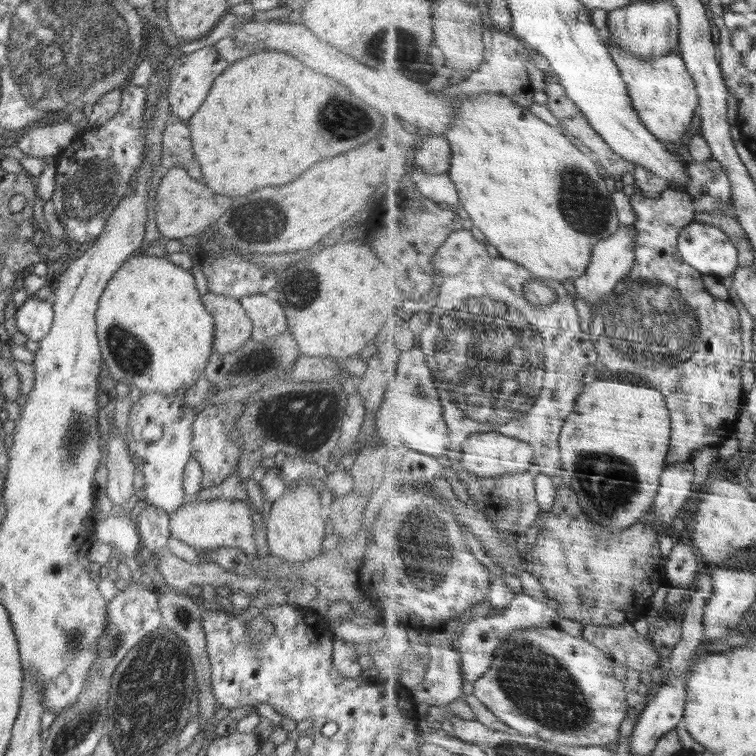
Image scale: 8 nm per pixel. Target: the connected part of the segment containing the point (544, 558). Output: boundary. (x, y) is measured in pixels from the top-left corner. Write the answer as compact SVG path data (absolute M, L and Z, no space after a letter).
M568 484L558 489L556 506L550 512L541 512L540 532L537 543L525 552L527 571L535 575L544 586L548 598L559 603L558 615L565 619L580 622L583 625L600 626L626 625L645 616L654 594L667 582L666 562L662 560L660 531L644 524L637 525L619 533L606 530L595 524L580 505L578 493Z

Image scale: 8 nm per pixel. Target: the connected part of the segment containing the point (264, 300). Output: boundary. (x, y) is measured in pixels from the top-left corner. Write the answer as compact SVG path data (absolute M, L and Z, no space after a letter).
M251 294L239 298L248 318L252 321L252 343L267 341L287 332L287 318L283 306L267 294Z

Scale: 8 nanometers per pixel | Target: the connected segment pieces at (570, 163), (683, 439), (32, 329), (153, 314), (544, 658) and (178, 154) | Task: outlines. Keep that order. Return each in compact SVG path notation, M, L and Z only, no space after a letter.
M484 93L466 97L457 108L456 120L452 128L446 132L445 137L452 143L453 159L452 168L449 170L452 180L456 183L461 194L461 206L470 214L475 229L483 237L483 240L498 248L502 257L508 257L523 264L538 279L554 279L564 282L572 279L576 282L583 277L591 267L596 245L602 240L619 231L623 226L619 217L619 208L616 206L613 192L610 192L606 184L606 174L601 164L596 162L596 156L575 142L562 128L550 126L547 120L538 118L533 108L524 108L514 102L512 97L504 93Z
M669 188L665 190L660 198L653 199L647 197L644 193L637 191L632 195L631 201L634 210L637 214L638 222L635 224L639 230L639 238L637 238L637 261L635 268L632 270L631 275L628 275L615 290L616 294L612 302L610 302L610 295L605 296L600 302L599 306L593 312L594 320L591 322L591 339L594 341L596 336L596 346L600 351L600 360L605 364L606 370L614 370L620 372L624 376L624 380L636 380L636 383L643 385L652 385L659 388L666 396L668 406L671 407L671 415L673 418L673 435L671 440L671 451L668 455L668 466L672 464L686 464L692 463L692 457L696 451L704 447L719 447L724 440L732 438L734 434L739 432L739 424L732 424L738 422L742 416L742 404L744 400L744 382L742 382L742 366L744 366L744 340L742 340L742 320L740 320L740 310L738 306L730 304L727 300L721 300L712 296L704 284L704 274L699 269L694 268L687 260L684 260L683 253L680 250L679 238L682 235L684 228L690 226L697 217L697 208L695 205L695 198L688 191L680 191L678 189Z
M28 296L27 300L16 311L16 328L25 334L29 340L42 340L53 323L53 303L35 296Z
M141 251L127 258L112 276L99 298L96 328L103 360L112 378L142 393L170 394L189 388L205 372L213 350L215 325L201 301L194 277L169 262L166 256L148 256Z
M558 626L556 627L530 627L519 630L506 639L504 645L498 648L496 656L493 660L492 668L484 674L484 676L474 683L475 695L488 707L494 714L497 714L513 731L520 731L529 735L538 735L544 740L551 743L559 744L560 746L608 746L612 742L617 741L622 728L622 723L626 720L631 710L628 704L628 687L627 684L618 680L614 676L617 661L612 660L612 657L599 646L592 644L586 638L579 638L564 632Z
M180 121L170 124L164 130L162 138L161 164L164 170L170 167L182 166L194 180L202 182L200 166L192 154L192 144L190 144L190 130L186 126L187 122Z

